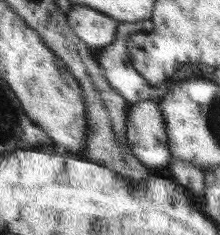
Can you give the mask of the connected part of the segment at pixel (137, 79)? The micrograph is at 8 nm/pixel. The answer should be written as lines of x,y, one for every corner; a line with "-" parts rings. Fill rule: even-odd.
150,19
136,22
118,22
115,40
95,55
95,61
97,65
99,65
99,69
103,71
103,77
108,82
108,85
113,87
113,89
131,105
135,102
142,102
145,100
157,100
163,95
163,93
159,91
163,85
149,84
140,73
135,71
130,60
129,52
127,51
127,46
125,45
131,33
150,32
154,29
155,25

